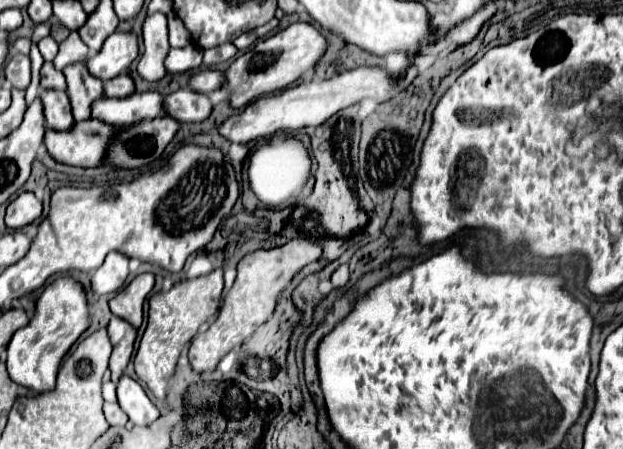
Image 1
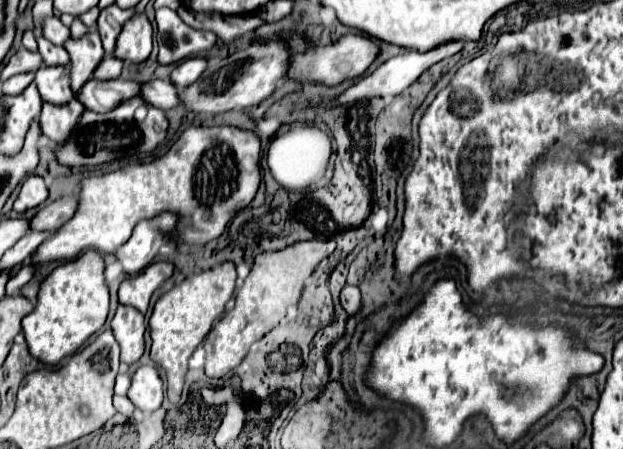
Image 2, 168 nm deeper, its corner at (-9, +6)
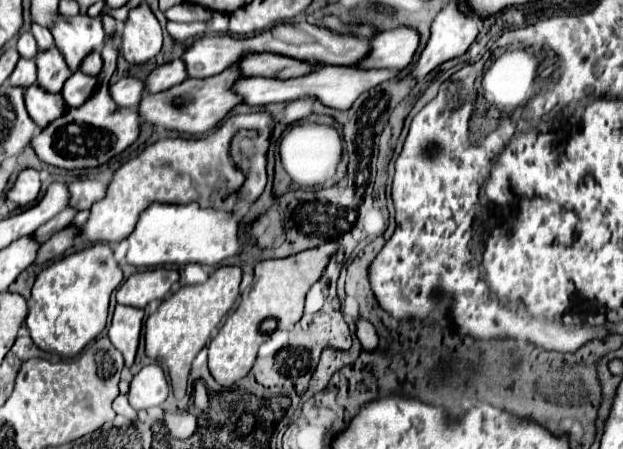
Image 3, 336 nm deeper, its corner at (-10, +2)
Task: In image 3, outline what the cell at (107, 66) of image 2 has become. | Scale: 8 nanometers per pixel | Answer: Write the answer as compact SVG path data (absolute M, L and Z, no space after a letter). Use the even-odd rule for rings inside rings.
M95 52L95 54L89 54L89 56L83 60L81 72L89 74L89 76L97 76L97 74L101 72L101 68L103 68L103 60L101 60L99 52Z

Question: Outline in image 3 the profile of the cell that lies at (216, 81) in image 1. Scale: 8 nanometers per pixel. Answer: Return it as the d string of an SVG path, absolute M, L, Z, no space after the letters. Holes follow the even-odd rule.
M173 60L169 64L163 64L159 68L155 68L149 78L147 78L147 92L163 92L169 90L171 86L177 86L179 82L185 82L187 70L183 66L183 60Z

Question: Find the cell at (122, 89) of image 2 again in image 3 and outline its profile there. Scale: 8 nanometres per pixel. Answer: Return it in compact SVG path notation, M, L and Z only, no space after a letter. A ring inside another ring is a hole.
M77 72L77 74L71 74L71 78L65 82L61 96L71 108L83 106L83 102L87 102L87 98L91 98L91 94L95 92L95 86L99 86L99 80L95 76Z

